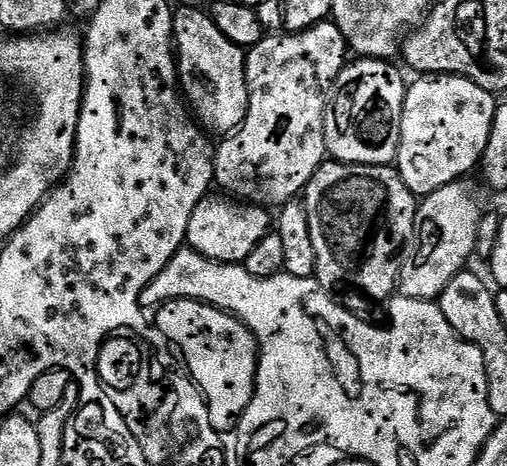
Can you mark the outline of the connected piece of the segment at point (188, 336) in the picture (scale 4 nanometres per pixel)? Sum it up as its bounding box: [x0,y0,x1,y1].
[161,303,257,415]

